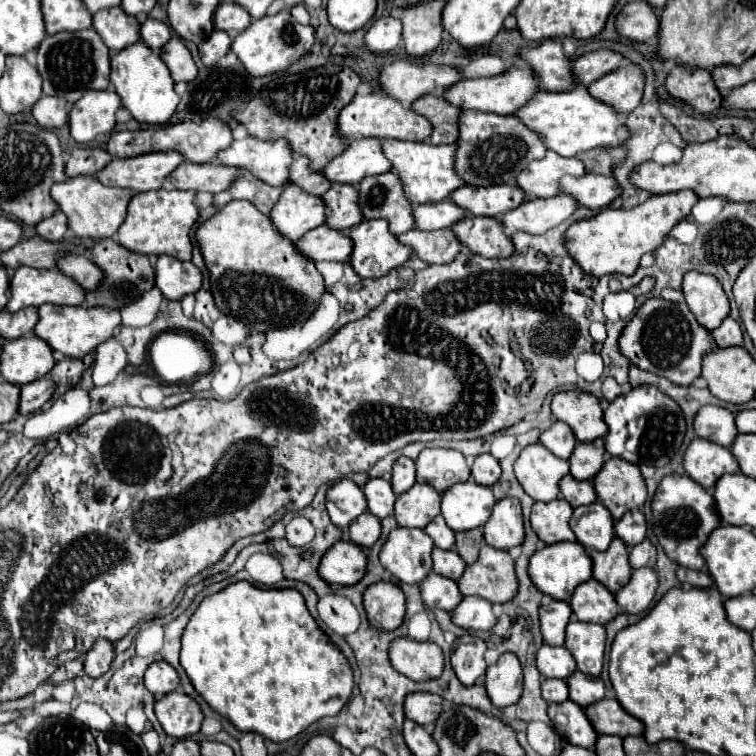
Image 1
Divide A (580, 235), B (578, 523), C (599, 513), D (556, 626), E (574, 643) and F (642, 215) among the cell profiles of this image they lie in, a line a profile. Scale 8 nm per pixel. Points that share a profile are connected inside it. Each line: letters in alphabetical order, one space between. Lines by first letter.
A F
B C
D
E

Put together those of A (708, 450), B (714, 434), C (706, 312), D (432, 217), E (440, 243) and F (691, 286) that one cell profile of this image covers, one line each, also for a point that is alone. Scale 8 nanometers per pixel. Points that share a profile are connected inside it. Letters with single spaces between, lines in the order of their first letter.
A
B
C F
D
E

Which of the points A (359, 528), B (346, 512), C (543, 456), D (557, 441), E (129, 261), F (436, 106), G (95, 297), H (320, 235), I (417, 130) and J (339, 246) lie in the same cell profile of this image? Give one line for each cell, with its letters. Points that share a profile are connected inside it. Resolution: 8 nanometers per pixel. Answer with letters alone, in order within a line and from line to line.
A
B
C
D
E G
F
H J
I

